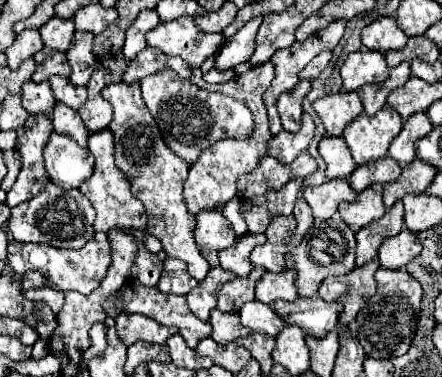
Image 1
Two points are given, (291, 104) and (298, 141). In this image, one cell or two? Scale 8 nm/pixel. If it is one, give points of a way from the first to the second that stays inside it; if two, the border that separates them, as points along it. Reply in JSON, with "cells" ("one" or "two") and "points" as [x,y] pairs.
{"cells":"two","points":[[282,128],[286,129],[287,131],[290,131],[291,133],[296,133],[296,130],[300,129],[302,123],[302,116],[304,115],[304,112]]}

